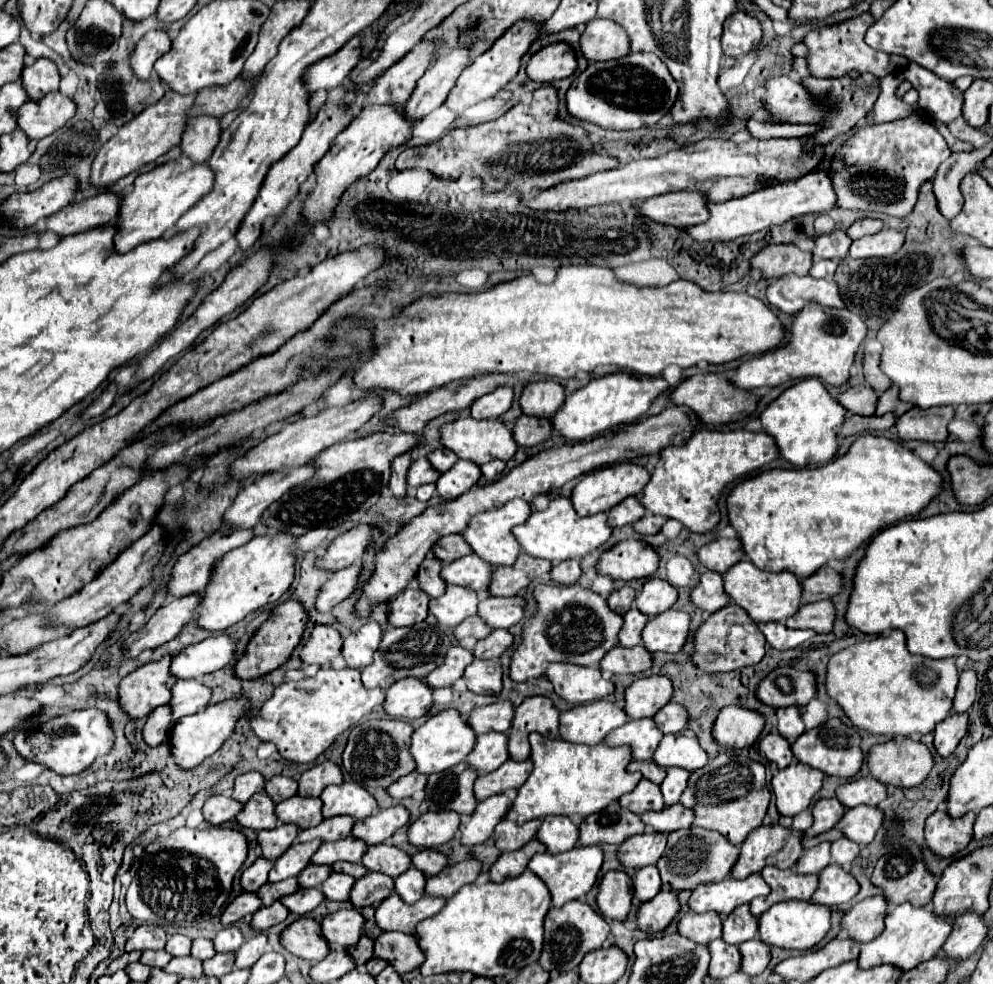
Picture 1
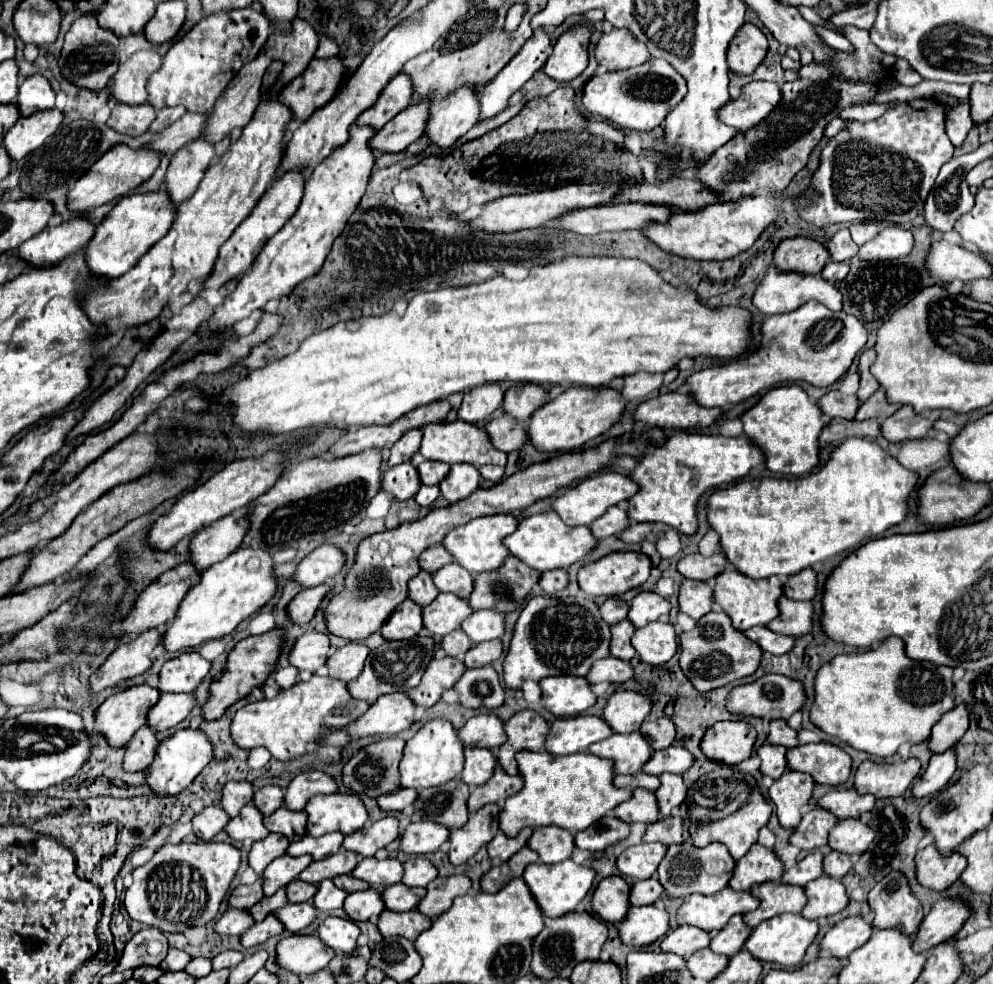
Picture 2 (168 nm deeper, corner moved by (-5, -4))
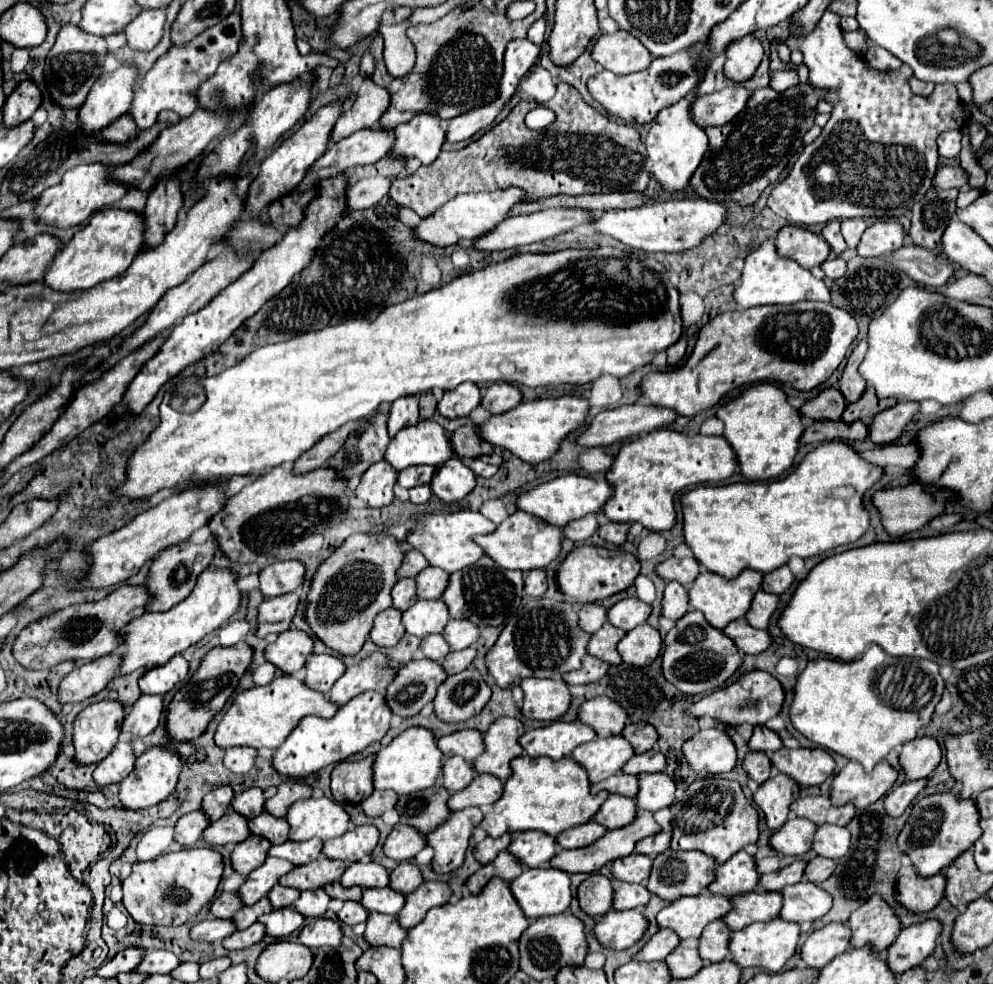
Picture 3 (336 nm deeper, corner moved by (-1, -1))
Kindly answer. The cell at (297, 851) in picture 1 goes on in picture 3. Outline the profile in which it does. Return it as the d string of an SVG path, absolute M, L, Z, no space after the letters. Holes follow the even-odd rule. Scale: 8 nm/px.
M267 858L263 862L263 866L259 866L257 870L253 870L247 876L247 882L239 888L239 896L245 902L245 906L251 906L251 904L259 902L263 896L267 896L267 892L279 882L279 878L285 876L293 868L295 866L289 864L289 860Z

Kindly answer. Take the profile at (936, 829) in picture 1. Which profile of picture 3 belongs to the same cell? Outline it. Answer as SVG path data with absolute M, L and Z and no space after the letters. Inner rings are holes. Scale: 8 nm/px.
M911 864L901 866L897 874L897 900L911 912L921 914L939 904L945 896L945 874L937 876L917 876Z

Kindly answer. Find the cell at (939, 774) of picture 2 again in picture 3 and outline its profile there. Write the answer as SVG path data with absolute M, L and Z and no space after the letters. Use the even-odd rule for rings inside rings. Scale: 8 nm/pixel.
M927 776L927 780L903 782L893 792L889 792L887 798L885 798L885 810L887 810L887 814L899 818L907 810L907 806L913 802L913 798L927 786L929 780L931 780L931 776Z

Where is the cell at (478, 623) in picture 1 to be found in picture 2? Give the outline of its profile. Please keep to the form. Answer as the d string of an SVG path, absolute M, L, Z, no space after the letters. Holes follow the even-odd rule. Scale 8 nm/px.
M455 629L453 633L449 633L449 635L445 635L445 637L441 639L441 649L443 649L449 657L461 659L461 655L465 655L465 651L471 649L471 643L469 643L469 639L465 639L465 635L461 635L459 629Z

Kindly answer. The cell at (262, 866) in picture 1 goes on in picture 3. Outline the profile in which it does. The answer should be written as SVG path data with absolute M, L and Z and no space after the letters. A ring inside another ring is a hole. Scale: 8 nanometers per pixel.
M221 892L219 898L213 900L209 914L213 918L233 918L243 906L245 904L241 904L241 896L237 896L237 892Z

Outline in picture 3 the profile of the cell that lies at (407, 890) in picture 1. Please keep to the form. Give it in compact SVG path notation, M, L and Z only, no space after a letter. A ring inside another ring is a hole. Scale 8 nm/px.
M369 888L363 892L361 904L369 912L381 912L381 914L395 916L405 904L405 894L393 892L391 888Z

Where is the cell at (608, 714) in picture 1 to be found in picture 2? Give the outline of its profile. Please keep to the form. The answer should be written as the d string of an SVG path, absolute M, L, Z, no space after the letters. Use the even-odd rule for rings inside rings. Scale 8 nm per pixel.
M579 715L567 719L555 719L545 739L545 751L551 755L583 753L591 743L603 741L611 735L609 725L601 717Z

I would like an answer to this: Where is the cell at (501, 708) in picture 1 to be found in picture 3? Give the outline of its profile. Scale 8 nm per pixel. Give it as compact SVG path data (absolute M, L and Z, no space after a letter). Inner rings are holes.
M459 730L449 736L443 736L437 740L437 746L445 756L463 756L467 762L473 762L481 752L485 750L483 734L479 730Z

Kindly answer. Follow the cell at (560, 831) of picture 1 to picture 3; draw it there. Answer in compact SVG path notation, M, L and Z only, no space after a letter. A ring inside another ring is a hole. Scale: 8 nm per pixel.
M527 830L513 838L509 852L517 856L529 868L545 866L557 854L557 840L547 832Z

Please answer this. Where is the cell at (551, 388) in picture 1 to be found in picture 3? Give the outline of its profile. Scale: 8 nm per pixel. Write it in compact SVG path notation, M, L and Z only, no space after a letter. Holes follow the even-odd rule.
M493 384L485 392L481 406L489 410L491 414L507 412L509 408L515 408L521 402L521 390L513 384Z

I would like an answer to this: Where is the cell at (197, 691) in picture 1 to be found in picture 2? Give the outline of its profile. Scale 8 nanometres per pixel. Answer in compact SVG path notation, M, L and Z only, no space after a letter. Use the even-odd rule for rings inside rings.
M161 693L159 701L149 709L147 725L155 731L169 731L181 723L195 705L193 693Z

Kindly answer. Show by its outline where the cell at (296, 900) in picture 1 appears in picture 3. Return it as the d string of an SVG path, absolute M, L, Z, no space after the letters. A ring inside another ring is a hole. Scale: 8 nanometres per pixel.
M289 906L289 908L271 910L269 914L261 916L259 922L267 926L267 934L269 934L269 936L281 938L281 936L289 936L289 934L293 934L297 928L301 928L303 922L305 922L305 916L301 916L295 908Z

